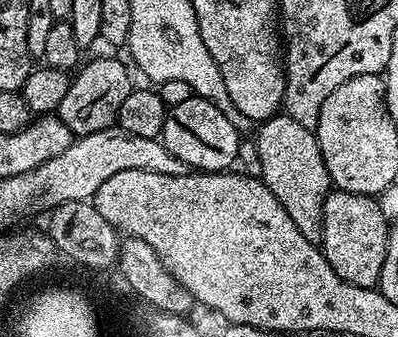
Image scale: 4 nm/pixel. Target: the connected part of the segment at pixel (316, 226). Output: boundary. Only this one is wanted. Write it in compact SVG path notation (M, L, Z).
M279 112L266 119L258 130L258 166L263 184L284 204L284 212L292 216L292 224L300 228L304 240L318 244L322 240L322 213L324 200L332 189L328 168L320 152L318 135L313 130L296 124L289 114Z

